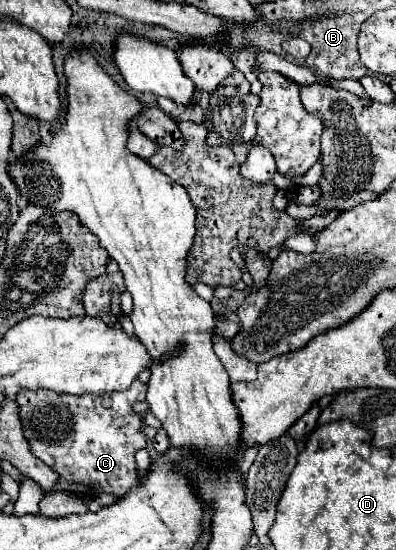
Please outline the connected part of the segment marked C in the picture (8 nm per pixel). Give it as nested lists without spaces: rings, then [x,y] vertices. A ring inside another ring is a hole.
[[[135,380],[127,390],[113,394],[53,394],[49,390],[37,390],[37,394],[21,394],[17,398],[19,418],[23,422],[23,434],[31,444],[31,450],[47,466],[59,472],[61,480],[55,490],[99,496],[103,492],[123,498],[137,486],[135,452],[147,448],[143,434],[143,420],[139,414],[131,414],[135,400],[145,400],[147,386]]]

